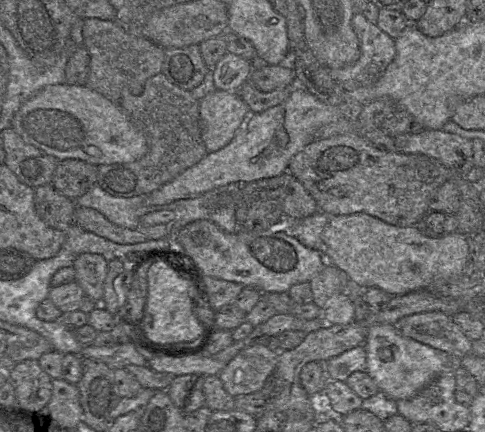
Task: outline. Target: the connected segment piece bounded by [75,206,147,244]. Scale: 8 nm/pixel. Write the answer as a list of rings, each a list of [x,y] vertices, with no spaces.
[[[76,206],[75,223],[84,230],[119,244],[135,244],[147,239],[141,230],[115,225],[93,208]]]

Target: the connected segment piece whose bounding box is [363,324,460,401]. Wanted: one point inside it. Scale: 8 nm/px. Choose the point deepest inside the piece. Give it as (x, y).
(401, 367)

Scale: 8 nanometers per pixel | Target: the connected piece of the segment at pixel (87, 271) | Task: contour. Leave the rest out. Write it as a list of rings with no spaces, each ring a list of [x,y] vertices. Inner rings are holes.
[[[82,253],[76,257],[73,268],[75,281],[85,295],[101,304],[108,261],[100,254]]]

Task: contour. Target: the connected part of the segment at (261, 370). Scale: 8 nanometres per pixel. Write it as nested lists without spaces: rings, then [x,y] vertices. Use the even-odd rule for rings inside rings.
[[[262,344],[241,350],[218,374],[226,392],[235,399],[261,391],[278,362],[278,353]]]

